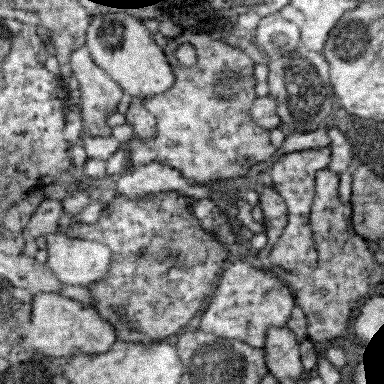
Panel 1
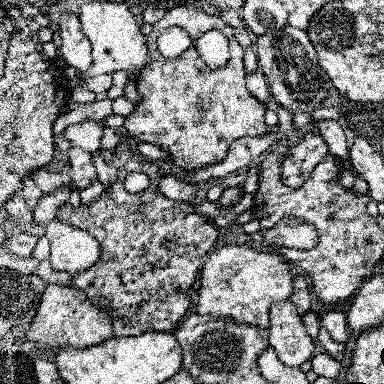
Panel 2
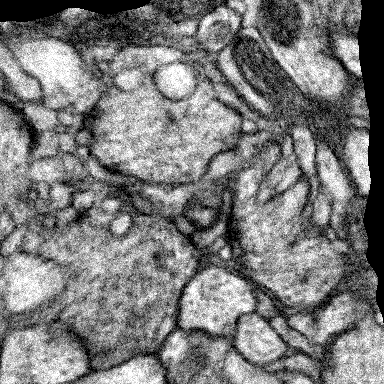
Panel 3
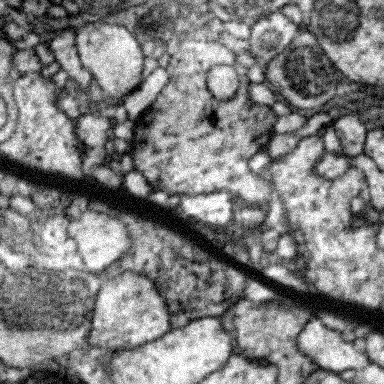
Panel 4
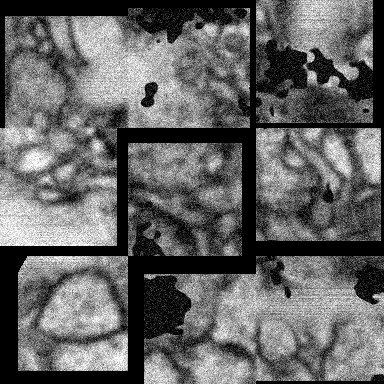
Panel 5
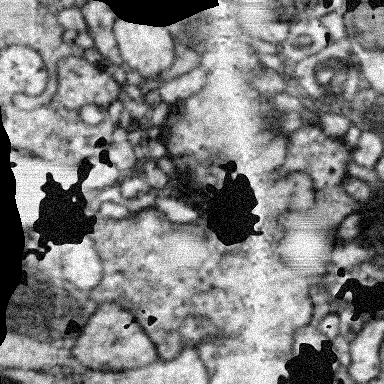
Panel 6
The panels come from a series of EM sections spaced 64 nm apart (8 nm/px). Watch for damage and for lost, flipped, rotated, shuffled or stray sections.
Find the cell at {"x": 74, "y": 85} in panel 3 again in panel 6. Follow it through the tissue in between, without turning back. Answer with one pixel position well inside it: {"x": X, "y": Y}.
{"x": 145, "y": 45}

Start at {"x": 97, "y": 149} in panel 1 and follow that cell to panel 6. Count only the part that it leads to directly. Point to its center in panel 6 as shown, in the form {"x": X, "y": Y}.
{"x": 96, "y": 174}

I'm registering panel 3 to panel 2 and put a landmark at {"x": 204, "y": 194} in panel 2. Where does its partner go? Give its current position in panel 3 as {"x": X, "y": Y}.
{"x": 184, "y": 213}

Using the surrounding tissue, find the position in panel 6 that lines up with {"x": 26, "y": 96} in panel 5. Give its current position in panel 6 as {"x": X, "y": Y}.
{"x": 75, "y": 92}

